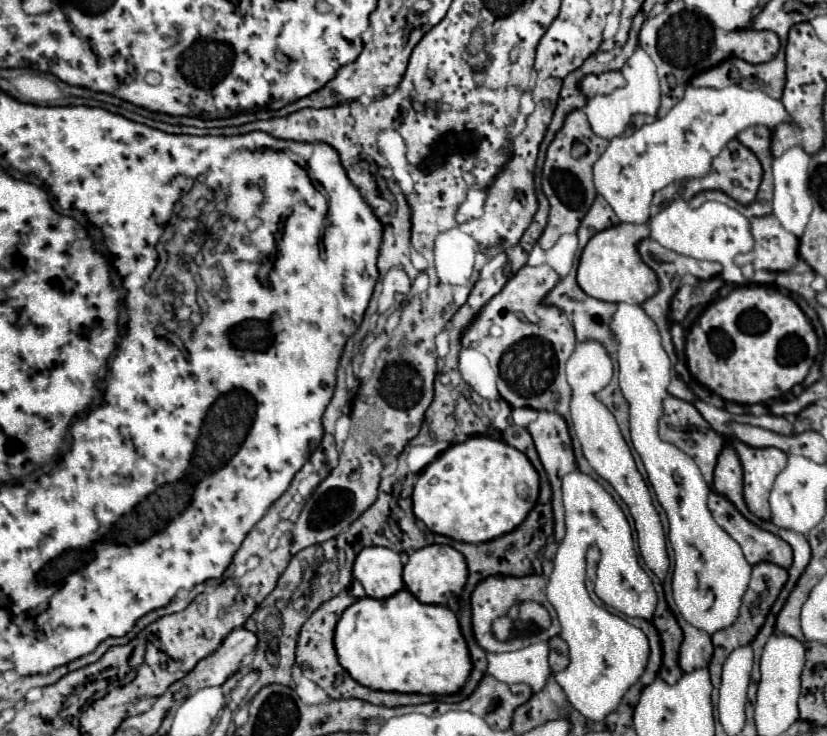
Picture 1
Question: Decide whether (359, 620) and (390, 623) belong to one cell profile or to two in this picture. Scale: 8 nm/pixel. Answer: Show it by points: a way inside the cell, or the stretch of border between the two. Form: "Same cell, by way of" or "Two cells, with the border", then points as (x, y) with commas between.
Same cell, by way of (359, 622)

